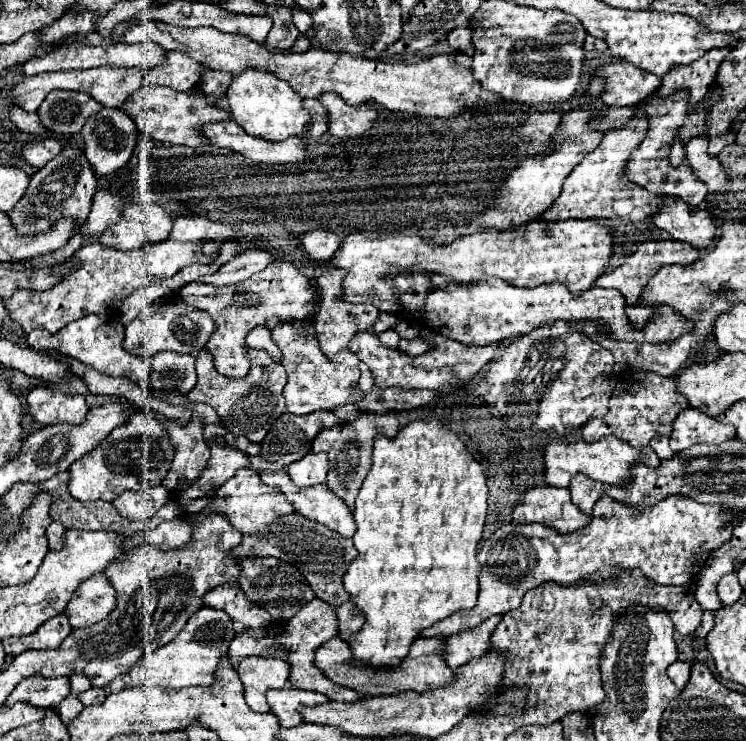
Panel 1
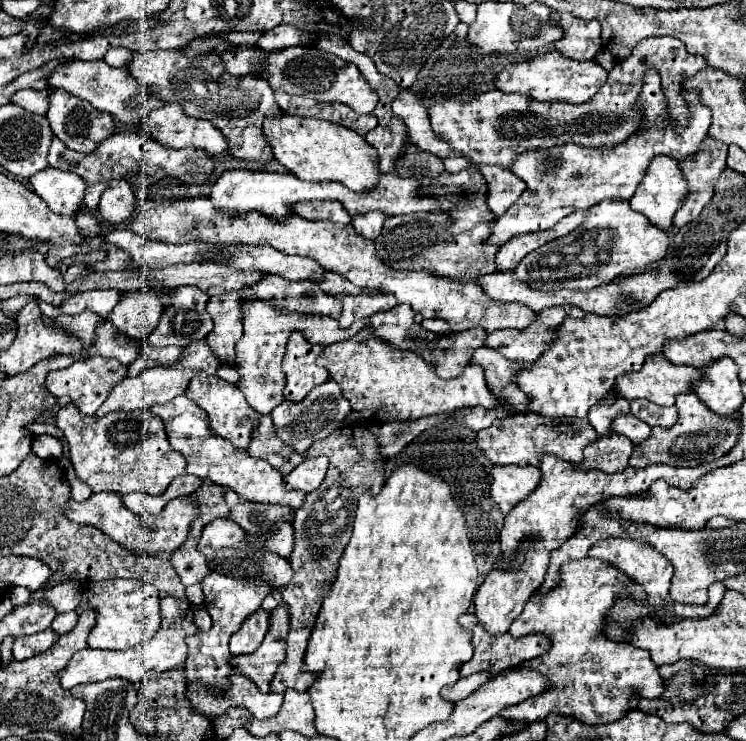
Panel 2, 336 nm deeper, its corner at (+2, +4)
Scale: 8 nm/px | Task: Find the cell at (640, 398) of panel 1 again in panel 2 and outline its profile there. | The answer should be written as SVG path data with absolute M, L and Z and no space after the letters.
M619 414L611 422L611 430L627 436L635 446L637 446L637 442L643 442L645 438L649 438L649 434L651 434L651 426L639 418L635 418L633 414Z

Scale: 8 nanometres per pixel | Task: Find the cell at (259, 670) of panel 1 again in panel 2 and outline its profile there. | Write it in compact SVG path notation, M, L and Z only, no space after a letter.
M257 610L255 614L251 614L241 626L241 630L237 630L231 636L231 654L239 656L257 650L257 646L261 646L265 638L267 628L269 628L269 612Z

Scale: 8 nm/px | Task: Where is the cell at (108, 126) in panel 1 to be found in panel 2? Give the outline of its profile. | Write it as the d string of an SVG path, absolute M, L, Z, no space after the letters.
M119 178L119 180L113 180L109 188L103 190L97 210L105 222L119 224L131 216L133 206L135 206L133 190L123 178Z

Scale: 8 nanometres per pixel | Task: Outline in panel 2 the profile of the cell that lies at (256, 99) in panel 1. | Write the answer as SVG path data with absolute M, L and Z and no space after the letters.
M283 112L277 118L265 118L263 134L273 150L275 160L301 180L335 180L355 192L365 192L377 186L377 152L365 142L365 138L349 128L333 126L333 122L317 118L289 116Z

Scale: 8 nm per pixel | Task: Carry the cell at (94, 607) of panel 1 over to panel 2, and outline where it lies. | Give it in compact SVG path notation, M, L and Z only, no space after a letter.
M109 578L101 582L91 582L87 586L87 604L95 610L95 626L89 632L91 648L107 648L107 650L125 650L143 640L149 640L161 622L159 616L159 592L155 586L149 586L141 580L123 580Z

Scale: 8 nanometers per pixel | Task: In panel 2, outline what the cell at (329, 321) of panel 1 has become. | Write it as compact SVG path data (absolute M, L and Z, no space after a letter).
M299 330L291 334L283 358L283 372L287 376L287 386L283 390L285 400L299 402L315 386L329 380L329 370L317 366L315 362L321 350L323 346L313 346L305 342L305 336L301 336Z

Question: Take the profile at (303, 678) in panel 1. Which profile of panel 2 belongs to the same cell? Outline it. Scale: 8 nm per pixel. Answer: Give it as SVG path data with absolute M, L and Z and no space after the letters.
M279 604L269 614L269 630L265 640L253 654L231 656L231 666L251 678L261 692L271 692L271 680L285 660L285 634L289 634L289 606Z

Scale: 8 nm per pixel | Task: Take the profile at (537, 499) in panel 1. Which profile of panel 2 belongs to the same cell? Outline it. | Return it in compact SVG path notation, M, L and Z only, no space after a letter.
M495 466L491 476L491 498L503 514L509 514L541 482L541 470L533 466Z

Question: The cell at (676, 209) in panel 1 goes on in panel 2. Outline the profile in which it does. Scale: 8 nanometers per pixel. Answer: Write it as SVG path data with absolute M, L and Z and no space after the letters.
M655 156L651 160L641 184L637 186L633 198L629 200L629 204L635 212L645 214L657 228L669 230L673 214L677 212L677 208L685 200L685 194L687 194L687 182L685 182L679 166L677 166L677 160L669 158L669 156Z

